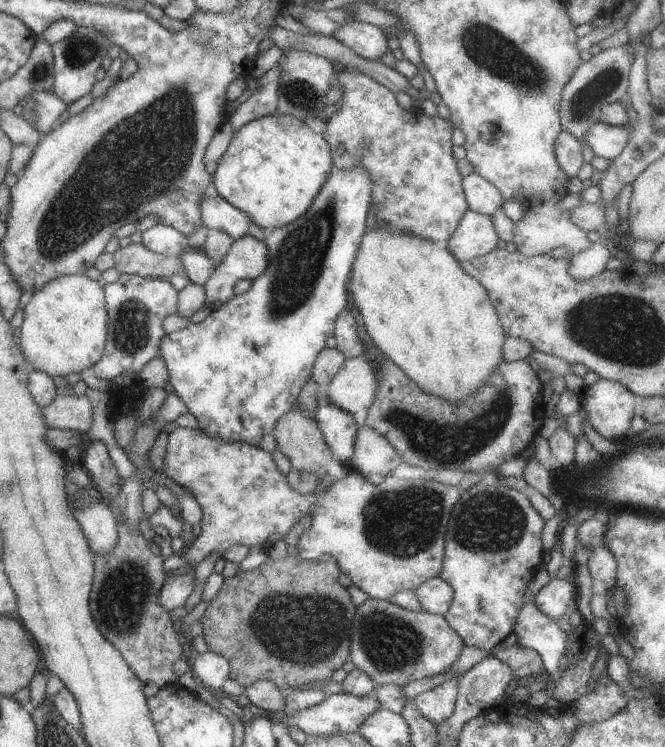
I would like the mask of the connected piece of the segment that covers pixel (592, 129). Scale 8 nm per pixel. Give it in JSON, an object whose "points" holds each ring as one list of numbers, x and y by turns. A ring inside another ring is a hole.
{"points":[[593,123,584,133,583,142,594,157,612,161,626,150,630,127,612,127,603,123]]}

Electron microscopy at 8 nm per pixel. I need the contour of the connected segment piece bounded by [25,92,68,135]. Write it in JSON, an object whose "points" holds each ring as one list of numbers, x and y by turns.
{"points":[[51,92,36,93,32,97,36,100,36,108,27,110,25,118,38,133,44,135,57,126,56,122,68,110,68,105]]}

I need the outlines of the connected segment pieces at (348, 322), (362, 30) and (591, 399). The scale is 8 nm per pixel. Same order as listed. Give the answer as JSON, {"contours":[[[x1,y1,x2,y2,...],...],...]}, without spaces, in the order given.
{"contours":[[[348,310,340,312,333,325,332,333,338,343,337,350,346,358,365,355,360,336,356,329,356,320]],[[361,21,344,22,342,27,333,32,332,37,346,44,356,55,372,61,382,59,390,51,385,30]],[[599,379,584,390,580,400,595,432,607,440,619,441,631,433,631,421,639,412,642,398,618,382]]]}

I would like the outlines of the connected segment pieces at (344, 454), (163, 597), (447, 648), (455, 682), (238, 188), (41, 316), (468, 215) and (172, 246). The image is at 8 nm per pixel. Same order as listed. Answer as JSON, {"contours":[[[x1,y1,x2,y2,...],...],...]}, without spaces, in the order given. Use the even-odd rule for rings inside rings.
{"contours":[[[319,396,315,418,332,454,333,462,349,468,350,460,354,455,356,436,359,432,359,426,353,415,331,406]],[[192,569,170,573,161,590,156,594,157,604,168,613,185,606,194,585,195,578]],[[369,597,363,604,356,607,351,627,350,660,364,675,376,685,394,684,400,688,413,681,428,679,435,675,448,672,457,662,465,648,460,636,450,628,445,618,432,615,427,611,412,611,394,605,392,602]],[[462,674,452,676,443,684,423,691,411,700,411,704,423,718,437,726,440,725,454,713,462,676]],[[272,114,252,120,234,131,230,145,214,172,213,182,221,198,244,212,254,225,267,230,284,227,300,219,311,208,332,168,331,147,322,137,322,132,316,133,295,117]],[[84,274,61,275,49,281,30,298,24,308,24,322,20,327,19,348,30,369,51,376,77,378,80,371,92,367,103,356,107,340,107,309,103,284]],[[467,211,445,245,462,263,488,254,498,247,499,242,490,215]],[[161,223,141,233,141,244,150,251,166,257,180,257,188,247,188,236]]]}

